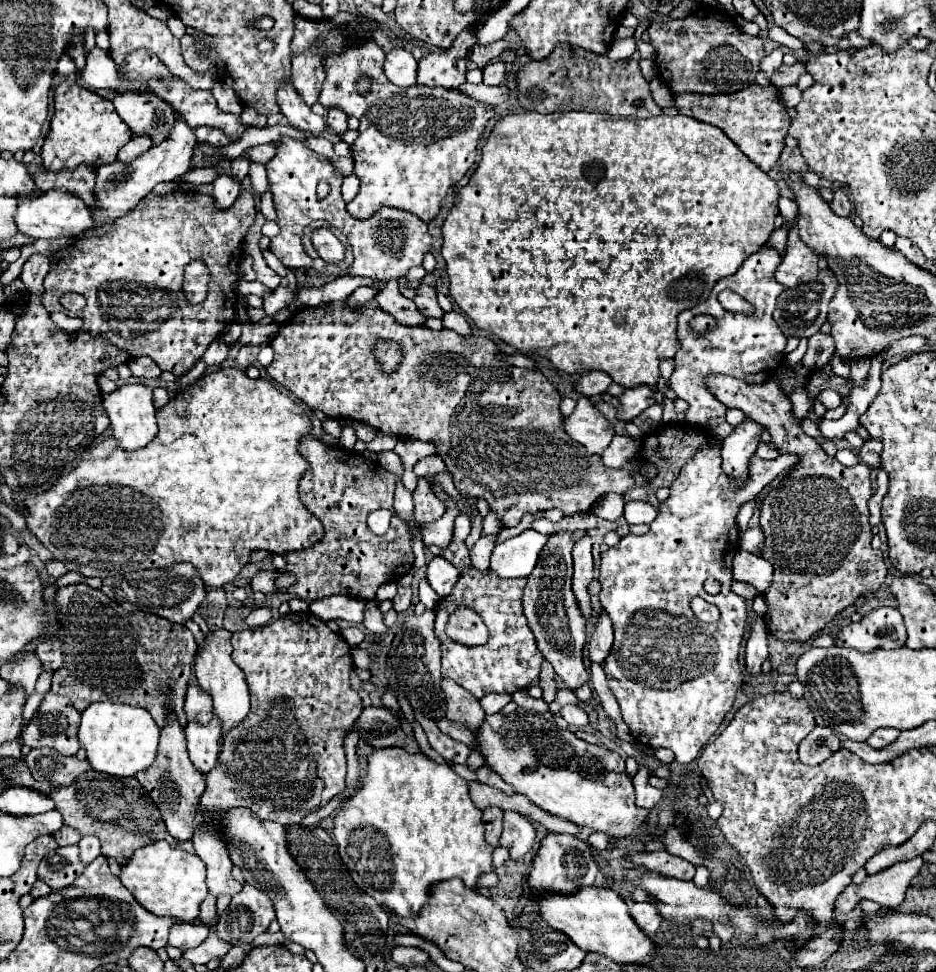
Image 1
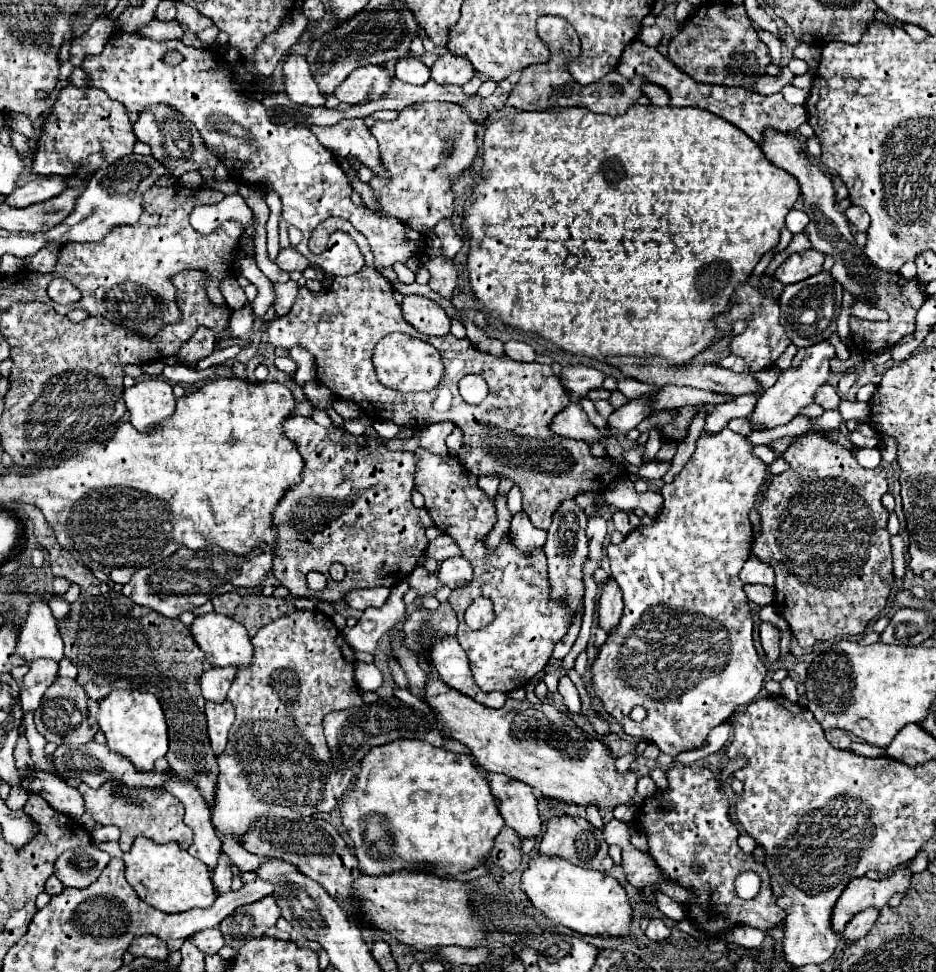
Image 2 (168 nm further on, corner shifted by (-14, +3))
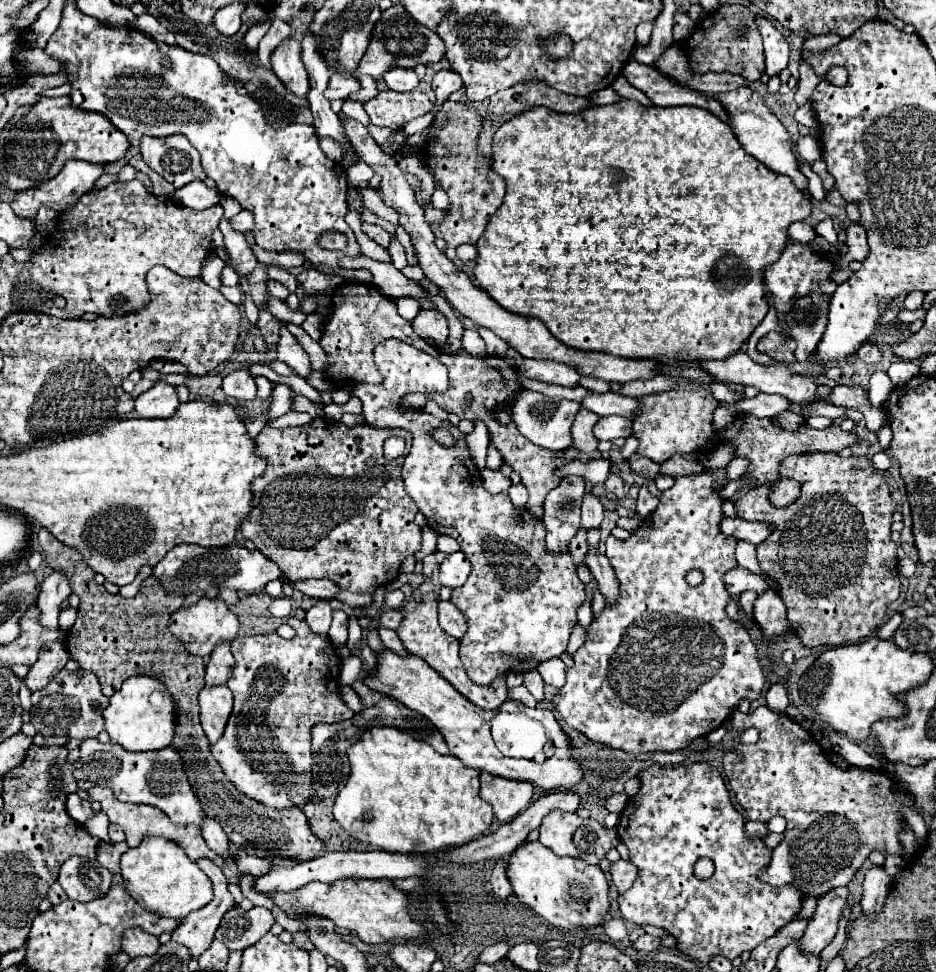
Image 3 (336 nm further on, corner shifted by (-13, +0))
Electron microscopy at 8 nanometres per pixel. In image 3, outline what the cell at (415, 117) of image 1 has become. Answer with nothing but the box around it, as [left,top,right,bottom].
[326,75,362,101]

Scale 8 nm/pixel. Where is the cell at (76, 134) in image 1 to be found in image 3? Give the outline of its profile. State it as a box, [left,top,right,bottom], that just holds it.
[2,97,130,191]

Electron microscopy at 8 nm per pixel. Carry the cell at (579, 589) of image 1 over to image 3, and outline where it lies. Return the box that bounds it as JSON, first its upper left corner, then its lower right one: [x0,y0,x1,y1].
[582,495,604,533]

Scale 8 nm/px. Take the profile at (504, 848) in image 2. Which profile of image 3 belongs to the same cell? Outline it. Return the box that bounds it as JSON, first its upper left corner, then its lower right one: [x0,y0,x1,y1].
[490,859,512,899]

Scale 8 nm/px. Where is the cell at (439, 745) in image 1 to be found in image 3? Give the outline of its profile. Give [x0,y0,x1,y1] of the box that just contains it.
[378,627,410,657]

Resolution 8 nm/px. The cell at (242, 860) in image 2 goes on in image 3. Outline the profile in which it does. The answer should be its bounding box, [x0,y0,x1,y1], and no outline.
[80,739,206,827]

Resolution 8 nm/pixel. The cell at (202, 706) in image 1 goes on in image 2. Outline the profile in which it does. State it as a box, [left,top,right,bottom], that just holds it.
[201,666,235,702]

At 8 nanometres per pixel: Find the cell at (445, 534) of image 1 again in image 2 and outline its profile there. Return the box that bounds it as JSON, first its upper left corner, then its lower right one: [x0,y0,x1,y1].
[415,448,573,692]

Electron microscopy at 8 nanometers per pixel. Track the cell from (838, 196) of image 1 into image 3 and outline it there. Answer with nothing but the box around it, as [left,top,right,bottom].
[842,223,868,263]

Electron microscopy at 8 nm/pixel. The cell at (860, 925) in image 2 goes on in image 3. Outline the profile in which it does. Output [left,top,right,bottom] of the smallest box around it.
[862,867,890,913]

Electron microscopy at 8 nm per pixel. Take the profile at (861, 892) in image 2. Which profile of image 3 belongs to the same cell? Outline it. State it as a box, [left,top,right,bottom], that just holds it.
[800,887,850,953]

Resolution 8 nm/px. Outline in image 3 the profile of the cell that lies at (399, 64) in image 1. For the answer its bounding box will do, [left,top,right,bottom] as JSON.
[384,69,420,93]

